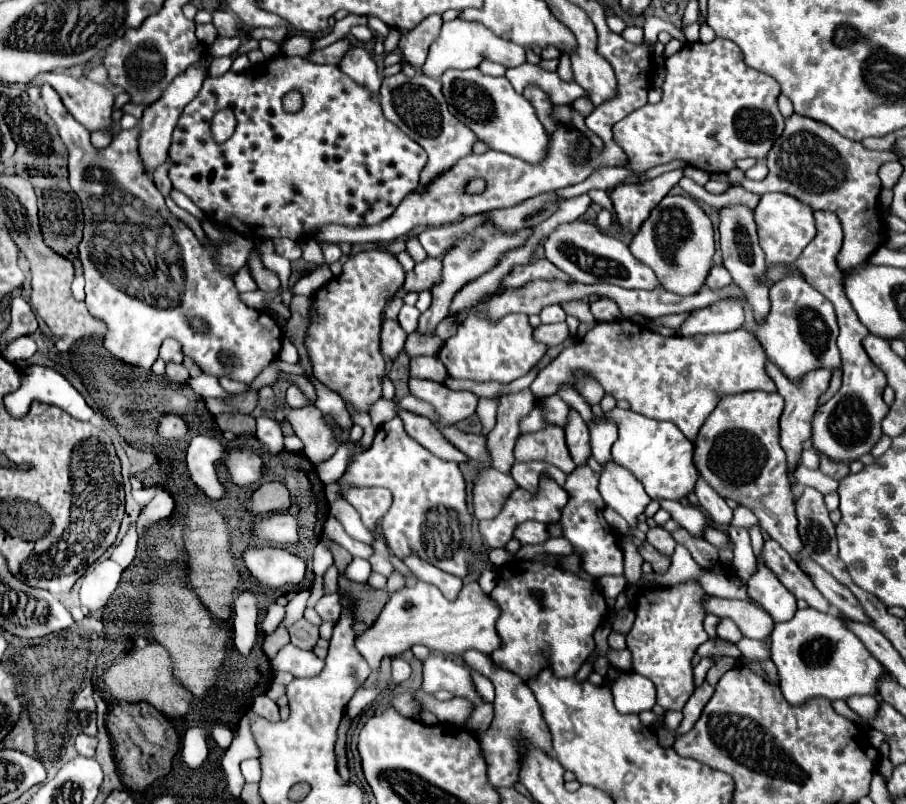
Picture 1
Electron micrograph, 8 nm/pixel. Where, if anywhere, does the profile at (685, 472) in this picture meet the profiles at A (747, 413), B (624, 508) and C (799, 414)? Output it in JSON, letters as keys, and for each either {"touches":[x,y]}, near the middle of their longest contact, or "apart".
{"A":{"touches":[693,459]},"B":{"touches":[635,477]},"C":"apart"}

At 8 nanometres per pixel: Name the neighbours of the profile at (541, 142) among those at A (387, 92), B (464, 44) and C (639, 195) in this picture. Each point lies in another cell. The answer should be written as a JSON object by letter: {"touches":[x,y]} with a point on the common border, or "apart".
{"A":{"touches":[454,114]},"B":{"touches":[457,69]},"C":"apart"}

